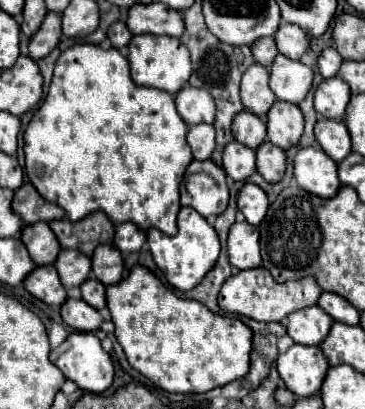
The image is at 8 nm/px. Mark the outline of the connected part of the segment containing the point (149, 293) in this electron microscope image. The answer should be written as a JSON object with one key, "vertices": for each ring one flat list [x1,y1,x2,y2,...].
{"vertices":[[136,265,126,279,106,289,108,309,116,325,116,339,122,345,130,365,148,377,154,385,168,393,206,393,214,387,228,385,244,377,250,369,252,331,236,317,224,317,212,313,200,301,188,301,176,297,150,269]]}

